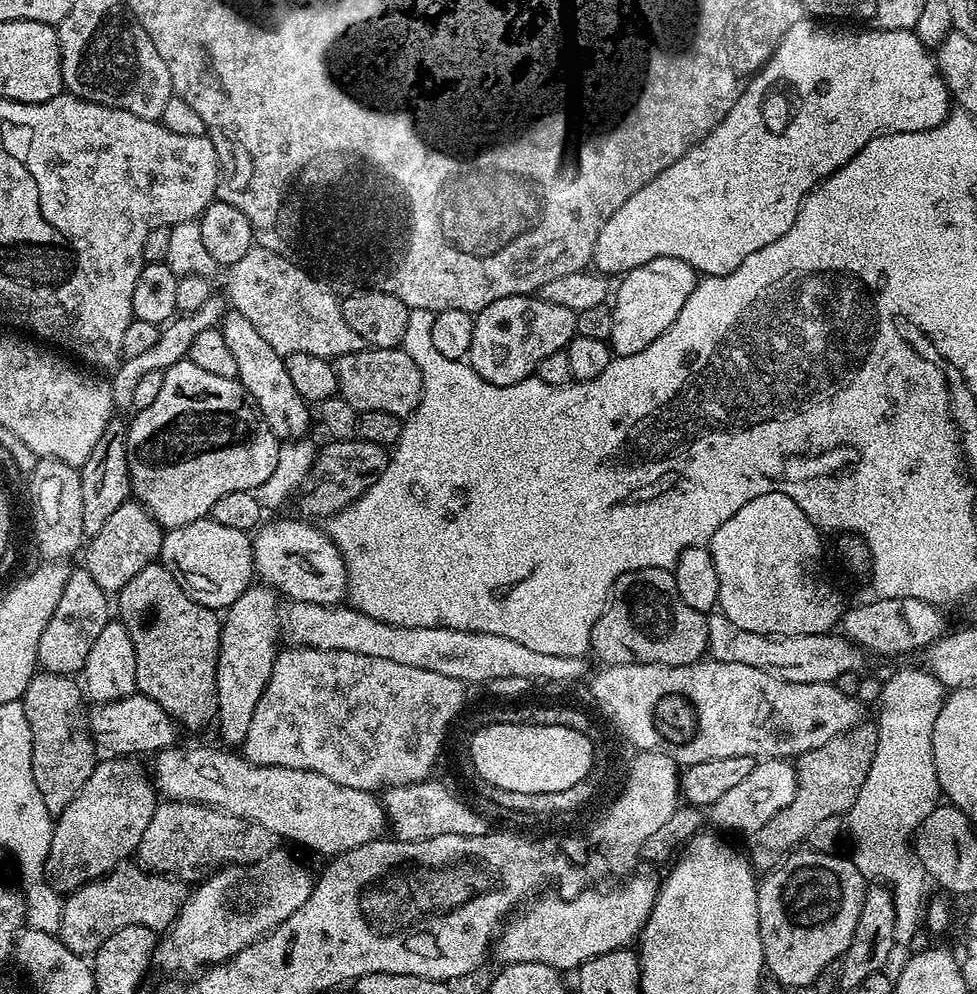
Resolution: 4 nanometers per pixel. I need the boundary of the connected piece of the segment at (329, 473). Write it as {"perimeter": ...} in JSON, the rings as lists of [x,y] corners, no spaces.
{"perimeter":[[[359,438],[329,439],[327,443],[325,448],[321,447],[317,451],[312,462],[310,483],[303,489],[305,492],[300,500],[300,508],[305,512],[305,517],[330,518],[343,508],[350,507],[354,501],[362,498],[362,494],[366,494],[366,490],[370,490],[370,486],[374,486],[374,482],[378,482],[378,478],[382,478],[390,459],[389,449],[385,445],[366,442]]]}

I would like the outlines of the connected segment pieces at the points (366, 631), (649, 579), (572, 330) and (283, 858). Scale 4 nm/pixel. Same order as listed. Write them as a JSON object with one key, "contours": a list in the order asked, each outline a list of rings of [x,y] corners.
{"contours":[[[[293,600],[282,612],[282,636],[289,645],[318,650],[346,650],[354,654],[366,654],[370,658],[386,658],[390,662],[402,662],[402,666],[418,666],[418,670],[434,670],[434,674],[446,674],[446,678],[463,680],[465,685],[487,685],[494,678],[526,678],[536,682],[541,676],[544,680],[576,680],[584,672],[584,656],[555,656],[538,654],[514,642],[514,638],[502,638],[498,634],[467,632],[457,628],[438,626],[394,626],[378,618],[370,618],[351,606],[333,606]]],[[[639,568],[637,572],[622,574],[612,584],[612,594],[604,613],[592,631],[591,655],[596,655],[601,665],[613,664],[662,664],[664,667],[699,664],[708,650],[708,616],[686,606],[682,594],[678,594],[676,579],[666,568]]],[[[539,295],[511,296],[490,302],[474,316],[474,342],[470,342],[466,360],[486,382],[494,386],[510,386],[529,379],[542,358],[562,352],[576,335],[576,313],[546,302]]],[[[284,850],[274,851],[253,864],[232,864],[213,872],[189,891],[187,900],[176,913],[176,921],[159,937],[154,953],[155,967],[160,967],[164,972],[196,974],[211,965],[223,964],[286,922],[286,918],[290,918],[290,914],[294,914],[294,910],[298,910],[306,898],[310,898],[313,883],[313,873],[308,873],[307,866]]]]}

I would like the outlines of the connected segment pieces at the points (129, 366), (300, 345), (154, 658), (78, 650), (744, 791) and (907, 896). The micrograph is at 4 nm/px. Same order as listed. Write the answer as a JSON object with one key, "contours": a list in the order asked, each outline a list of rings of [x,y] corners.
{"contours":[[[[214,294],[210,298],[206,298],[206,302],[196,312],[185,312],[177,315],[163,325],[158,334],[158,342],[154,342],[154,346],[150,346],[150,350],[146,350],[143,354],[137,354],[134,358],[121,359],[110,376],[113,409],[131,409],[134,402],[134,386],[138,386],[138,381],[146,374],[163,372],[164,369],[174,366],[179,360],[185,359],[190,350],[190,342],[194,342],[194,337],[202,334],[202,330],[217,327],[221,318],[224,317],[225,311],[225,297]]],[[[254,246],[238,262],[227,265],[226,272],[226,296],[231,307],[254,325],[254,330],[274,346],[279,356],[318,354],[335,358],[364,351],[363,338],[354,334],[346,318],[342,318],[337,293],[286,258]]],[[[153,562],[146,565],[142,570],[138,570],[138,574],[134,574],[134,578],[130,578],[130,582],[126,582],[126,586],[122,586],[118,593],[118,599],[115,601],[114,608],[118,613],[120,623],[126,626],[126,630],[130,634],[130,642],[134,642],[134,658],[136,659],[136,686],[139,695],[149,696],[154,702],[158,702],[158,706],[162,706],[162,710],[166,710],[166,714],[170,714],[177,725],[188,728],[204,728],[209,723],[213,723],[216,714],[216,667],[218,666],[218,650],[220,649],[220,626],[221,617],[217,615],[213,609],[202,606],[198,602],[194,602],[194,598],[190,598],[190,594],[186,594],[186,590],[182,590],[182,586],[178,586],[178,582],[174,582],[174,574],[170,574],[170,570],[166,570],[164,565],[159,562]]],[[[76,566],[69,571],[66,588],[62,590],[62,599],[58,601],[58,606],[54,610],[54,614],[50,617],[50,622],[46,622],[46,630],[42,630],[42,638],[38,638],[38,664],[43,671],[53,672],[54,674],[62,674],[63,676],[75,677],[77,674],[83,673],[84,663],[86,662],[86,654],[90,654],[90,646],[94,646],[98,634],[102,634],[102,626],[106,626],[110,619],[110,596],[109,593],[102,590],[102,586],[98,586],[98,582],[94,582],[94,578],[90,578],[90,574],[83,566]]],[[[764,758],[756,763],[754,770],[750,770],[750,775],[740,785],[734,786],[723,798],[718,798],[718,802],[710,806],[710,820],[717,824],[717,829],[751,834],[762,830],[762,826],[766,826],[766,822],[770,822],[774,814],[786,810],[786,806],[790,806],[795,797],[795,767],[784,758]]],[[[923,667],[904,668],[901,672],[896,672],[884,684],[884,689],[880,692],[880,720],[876,724],[878,730],[878,746],[874,750],[874,762],[870,762],[870,774],[866,774],[866,782],[862,782],[862,790],[858,794],[858,798],[854,798],[851,808],[846,813],[846,832],[847,835],[852,835],[852,852],[850,852],[850,859],[854,862],[854,866],[861,874],[863,874],[865,881],[875,882],[887,886],[894,898],[894,941],[897,945],[908,944],[916,936],[916,927],[921,927],[922,913],[926,908],[926,899],[924,900],[924,880],[926,884],[926,873],[922,862],[916,857],[913,845],[909,843],[916,835],[916,829],[920,827],[922,821],[927,818],[933,810],[941,803],[942,793],[940,791],[940,783],[938,782],[938,774],[934,770],[934,750],[932,743],[934,742],[934,722],[940,713],[940,705],[944,702],[946,689],[943,684],[939,684],[934,679],[932,673],[925,670]]]]}

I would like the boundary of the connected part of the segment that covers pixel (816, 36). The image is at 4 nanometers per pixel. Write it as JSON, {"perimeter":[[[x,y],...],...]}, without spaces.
{"perimeter":[[[803,19],[794,21],[785,30],[780,45],[777,43],[773,47],[772,54],[764,63],[764,67],[748,81],[746,90],[740,95],[730,114],[726,114],[726,118],[722,118],[722,122],[718,122],[718,126],[714,126],[714,130],[706,134],[706,138],[702,138],[691,150],[682,154],[682,158],[666,166],[662,174],[646,182],[646,186],[642,186],[638,194],[626,198],[626,202],[622,202],[622,206],[614,210],[614,214],[600,228],[598,238],[594,242],[592,264],[595,271],[601,274],[613,274],[612,272],[623,274],[654,258],[682,258],[682,262],[690,265],[697,274],[704,276],[730,274],[738,270],[738,266],[742,266],[742,262],[746,262],[746,258],[754,254],[754,250],[762,250],[762,246],[770,246],[770,242],[778,242],[778,238],[782,238],[782,234],[786,234],[786,230],[794,226],[794,218],[798,218],[800,204],[808,197],[808,193],[821,180],[837,172],[846,162],[850,162],[850,158],[854,158],[854,154],[858,154],[858,150],[862,150],[866,142],[870,142],[881,133],[921,132],[944,123],[950,111],[950,93],[936,70],[933,53],[916,36],[915,31],[886,30],[868,26],[865,32],[835,32],[832,28],[823,28],[820,25],[823,23],[815,19]]]}

